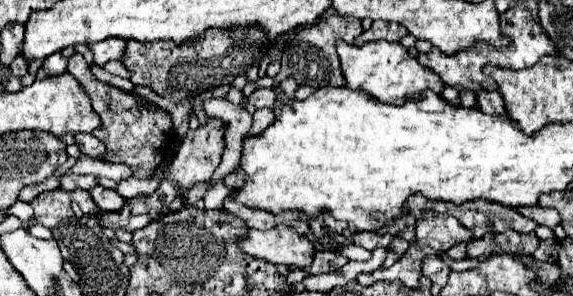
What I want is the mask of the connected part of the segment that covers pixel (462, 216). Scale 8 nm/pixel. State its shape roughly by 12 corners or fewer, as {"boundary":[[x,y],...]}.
{"boundary":[[408,200],[408,214],[422,210],[458,218],[474,238],[508,228],[528,234],[534,220],[486,200],[452,204]]}

